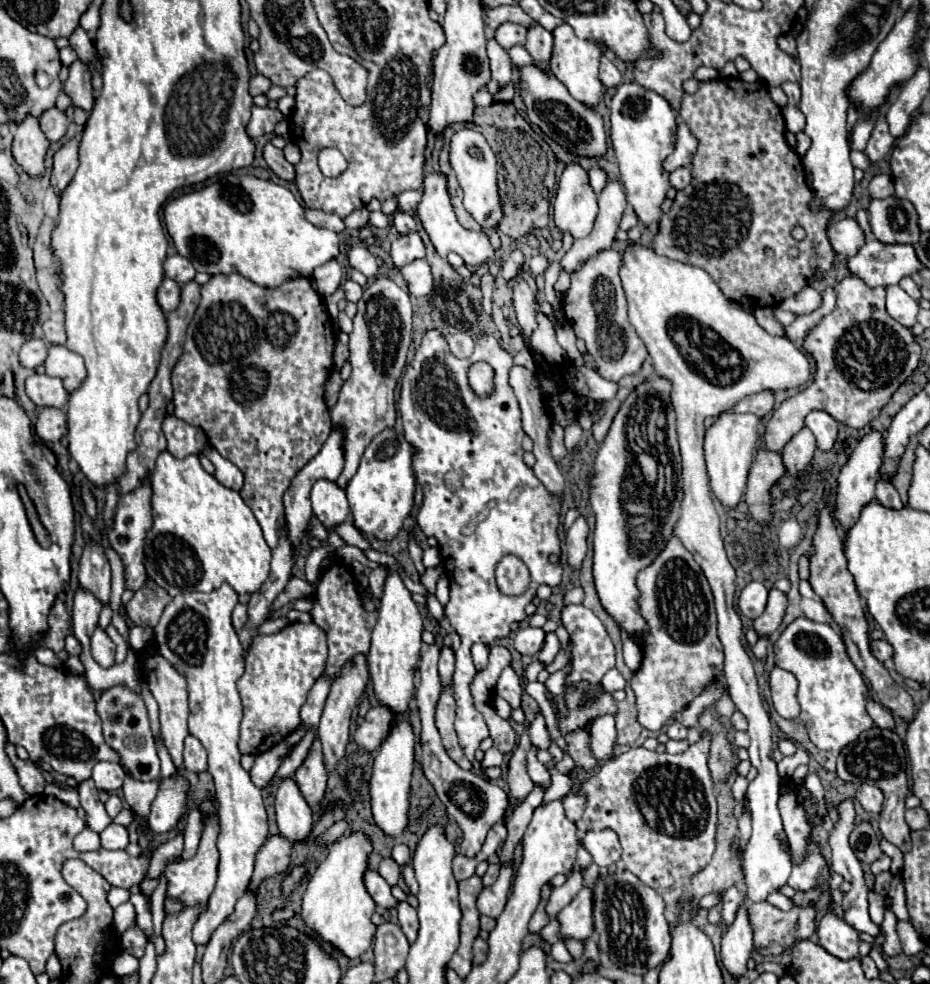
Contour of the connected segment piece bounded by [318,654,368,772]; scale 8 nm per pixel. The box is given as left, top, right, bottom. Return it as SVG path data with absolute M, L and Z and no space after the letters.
M356 654L352 660L348 660L340 674L336 676L334 684L332 684L332 692L328 696L328 704L324 706L322 712L322 720L318 726L320 732L320 742L322 742L322 752L324 752L324 762L326 762L326 770L332 772L336 768L336 764L340 762L340 758L344 756L346 744L348 744L348 728L350 728L350 716L352 710L356 708L358 700L362 698L362 694L366 692L366 682L368 682L368 664L366 664L366 656L364 654Z

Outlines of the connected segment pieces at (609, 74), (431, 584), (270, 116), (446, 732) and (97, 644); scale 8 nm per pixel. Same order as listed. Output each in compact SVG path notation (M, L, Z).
M602 56L600 60L600 80L606 88L616 88L622 82L622 74L616 68L616 64L612 60L608 60L606 56Z
M442 566L428 568L428 570L424 572L424 576L420 578L420 582L422 582L422 586L424 586L424 588L426 588L430 594L434 594L434 592L436 592L436 580L438 580L442 574L444 574Z
M254 106L252 108L252 116L250 116L250 122L246 126L246 132L250 138L258 138L262 134L270 134L274 132L274 126L282 120L282 112L278 108L258 108Z
M452 686L448 688L442 688L442 694L440 694L440 700L438 700L438 708L436 708L436 726L440 730L440 736L442 736L442 744L448 752L448 756L464 770L470 770L470 762L466 762L466 756L460 752L460 744L456 740L456 734L454 734L454 716L456 716L456 702L454 702L454 696L452 696Z
M98 628L92 636L92 656L102 668L110 668L114 664L114 652L116 644L106 636L102 628Z

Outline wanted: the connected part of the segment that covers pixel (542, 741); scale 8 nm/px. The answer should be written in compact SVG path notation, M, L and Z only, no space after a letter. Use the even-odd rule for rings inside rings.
M538 712L536 718L530 722L528 732L530 732L530 742L536 748L548 748L550 746L550 734L548 734L546 720L544 720L544 714L542 712Z

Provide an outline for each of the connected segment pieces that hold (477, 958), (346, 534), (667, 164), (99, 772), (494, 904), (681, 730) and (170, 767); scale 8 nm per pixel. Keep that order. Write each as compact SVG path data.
M476 938L476 942L474 942L474 960L472 960L472 964L474 964L474 966L482 964L482 962L486 960L486 956L488 956L488 944L486 944L486 940Z
M348 520L348 522L344 522L340 528L336 528L334 532L338 532L342 538L344 538L344 542L346 544L352 544L352 546L358 546L360 550L368 550L368 548L372 548L370 546L370 542L354 528L354 524Z
M684 122L678 124L678 132L676 132L676 146L674 152L664 160L664 168L668 172L682 168L682 166L690 166L692 158L696 154L696 138L692 136L692 132L688 132L688 126Z
M98 762L92 770L92 780L96 788L106 792L120 790L124 784L124 778L126 778L126 772L116 762Z
M510 860L510 862L500 866L498 880L492 886L486 886L482 890L482 894L478 896L476 904L478 904L480 914L490 916L490 918L500 916L500 912L504 910L506 900L508 900L508 892L510 892L510 886L512 886L512 876L514 876L514 862Z
M678 718L668 726L666 734L668 734L668 738L670 738L670 740L686 740L686 728L680 724L680 720L678 720Z
M158 740L155 742L157 753L160 759L160 776L168 777L172 776L177 772L177 768L175 767L165 745L162 740Z

